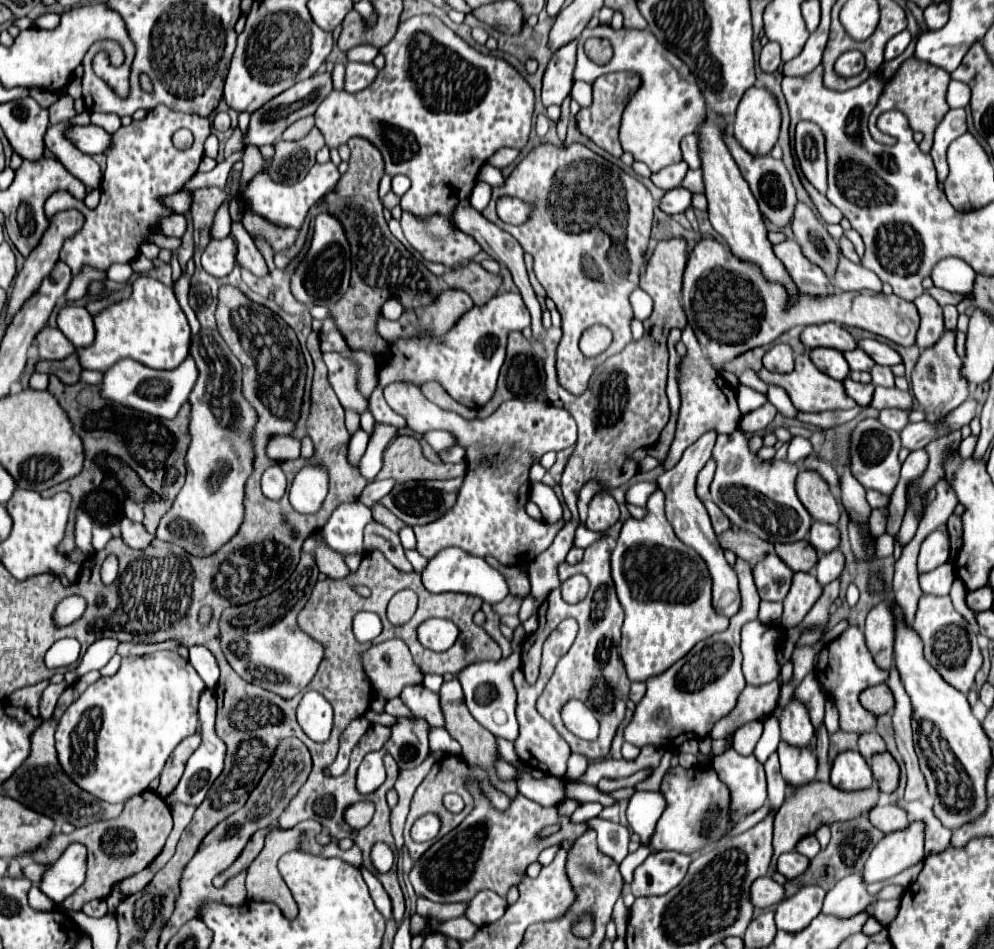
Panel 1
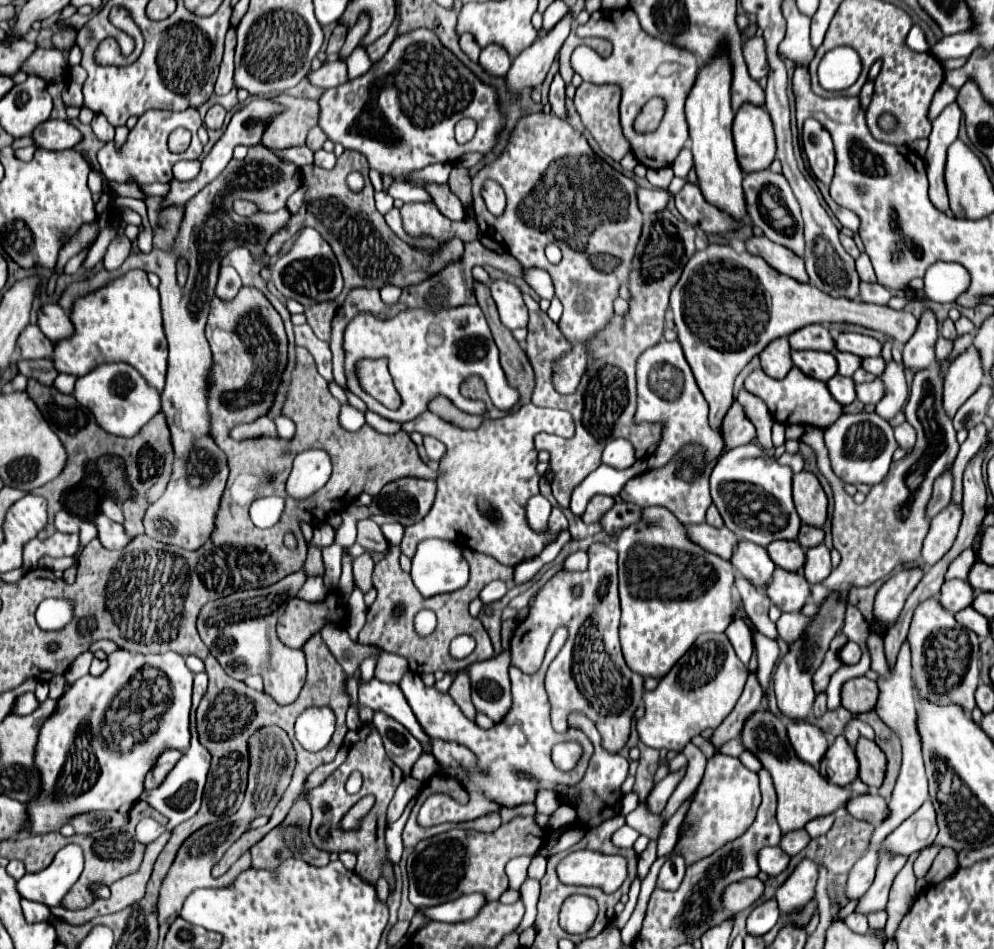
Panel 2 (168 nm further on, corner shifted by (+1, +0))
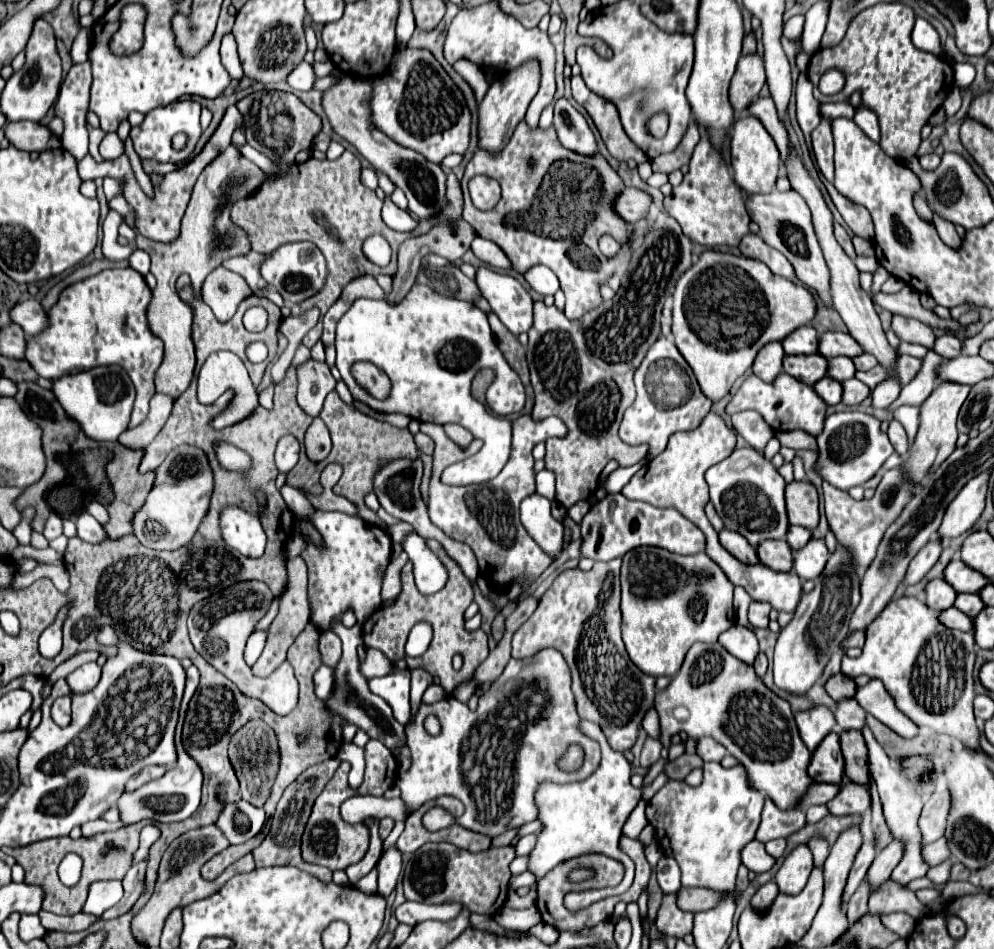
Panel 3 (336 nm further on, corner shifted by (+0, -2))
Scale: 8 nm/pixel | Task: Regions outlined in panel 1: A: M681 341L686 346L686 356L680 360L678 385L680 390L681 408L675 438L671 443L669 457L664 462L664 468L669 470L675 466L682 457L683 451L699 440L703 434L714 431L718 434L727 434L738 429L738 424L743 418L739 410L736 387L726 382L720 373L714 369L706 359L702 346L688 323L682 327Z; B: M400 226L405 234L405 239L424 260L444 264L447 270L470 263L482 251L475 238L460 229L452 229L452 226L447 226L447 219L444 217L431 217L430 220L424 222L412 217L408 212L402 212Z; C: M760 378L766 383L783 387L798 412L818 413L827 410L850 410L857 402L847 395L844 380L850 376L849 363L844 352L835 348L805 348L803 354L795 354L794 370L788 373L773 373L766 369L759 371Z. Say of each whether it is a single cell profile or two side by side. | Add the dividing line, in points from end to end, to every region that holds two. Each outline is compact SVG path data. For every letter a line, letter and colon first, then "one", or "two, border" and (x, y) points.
A: one
B: one
C: two, border (809, 350), (807, 352), (810, 359), (824, 373), (843, 381)

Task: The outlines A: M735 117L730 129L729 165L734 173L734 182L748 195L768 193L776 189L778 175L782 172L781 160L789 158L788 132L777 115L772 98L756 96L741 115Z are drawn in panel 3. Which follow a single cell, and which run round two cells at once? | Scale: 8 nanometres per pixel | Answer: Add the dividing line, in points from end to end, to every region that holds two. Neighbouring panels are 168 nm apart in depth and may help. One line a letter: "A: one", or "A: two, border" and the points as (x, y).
A: two, border (745, 114), (754, 115), (760, 121), (774, 141), (781, 159)

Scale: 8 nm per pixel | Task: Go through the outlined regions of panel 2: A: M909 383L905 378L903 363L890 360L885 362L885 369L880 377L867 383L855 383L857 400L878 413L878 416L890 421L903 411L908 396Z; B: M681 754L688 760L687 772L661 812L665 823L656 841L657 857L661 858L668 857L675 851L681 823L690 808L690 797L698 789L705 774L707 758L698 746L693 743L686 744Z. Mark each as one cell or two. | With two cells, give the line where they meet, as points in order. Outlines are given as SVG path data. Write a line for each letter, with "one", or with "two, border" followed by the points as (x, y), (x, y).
A: two, border (879, 377), (884, 390), (873, 407)
B: two, border (689, 797), (677, 809), (665, 821)

